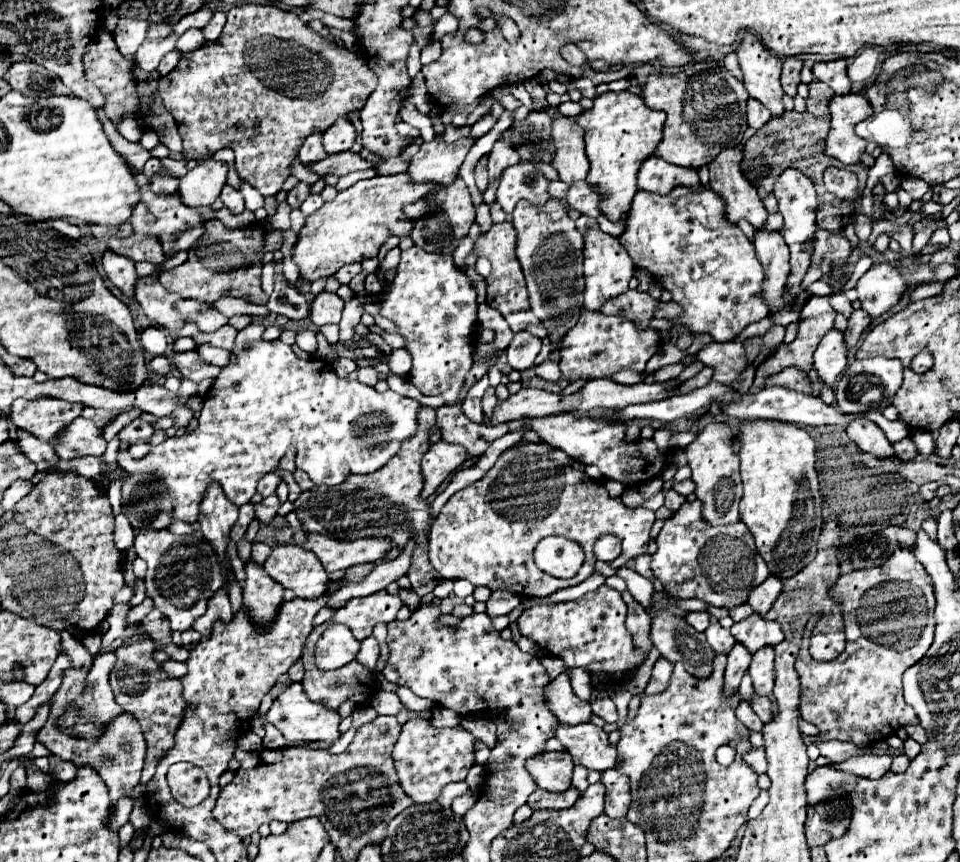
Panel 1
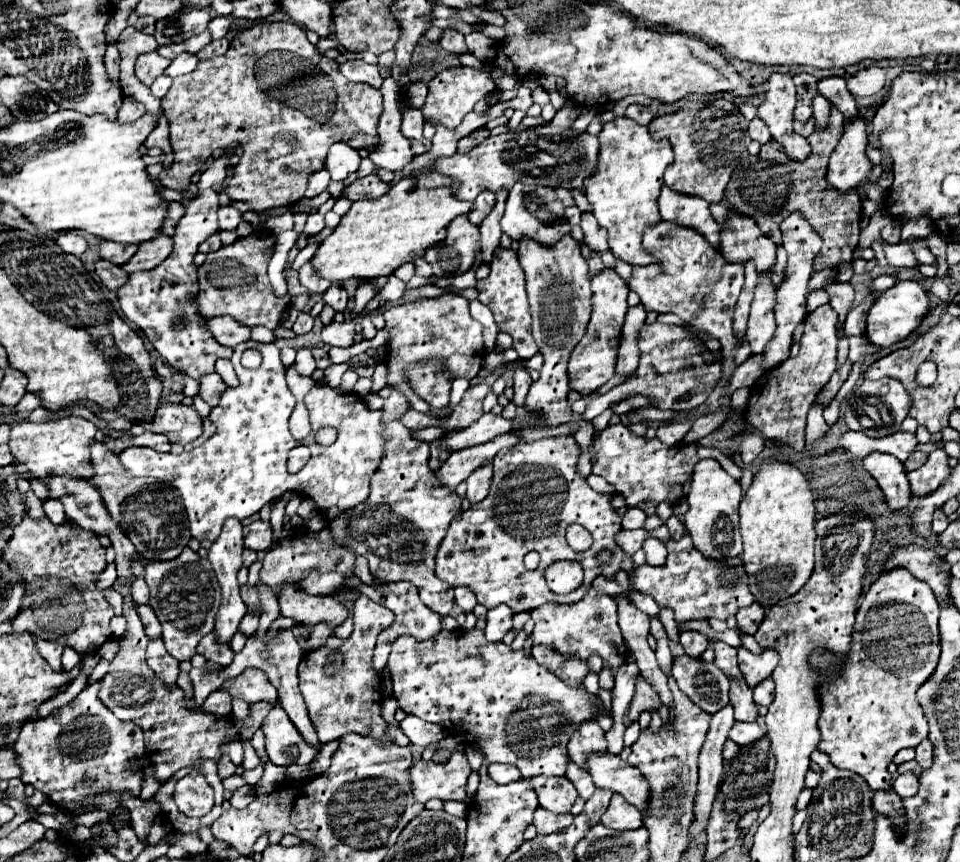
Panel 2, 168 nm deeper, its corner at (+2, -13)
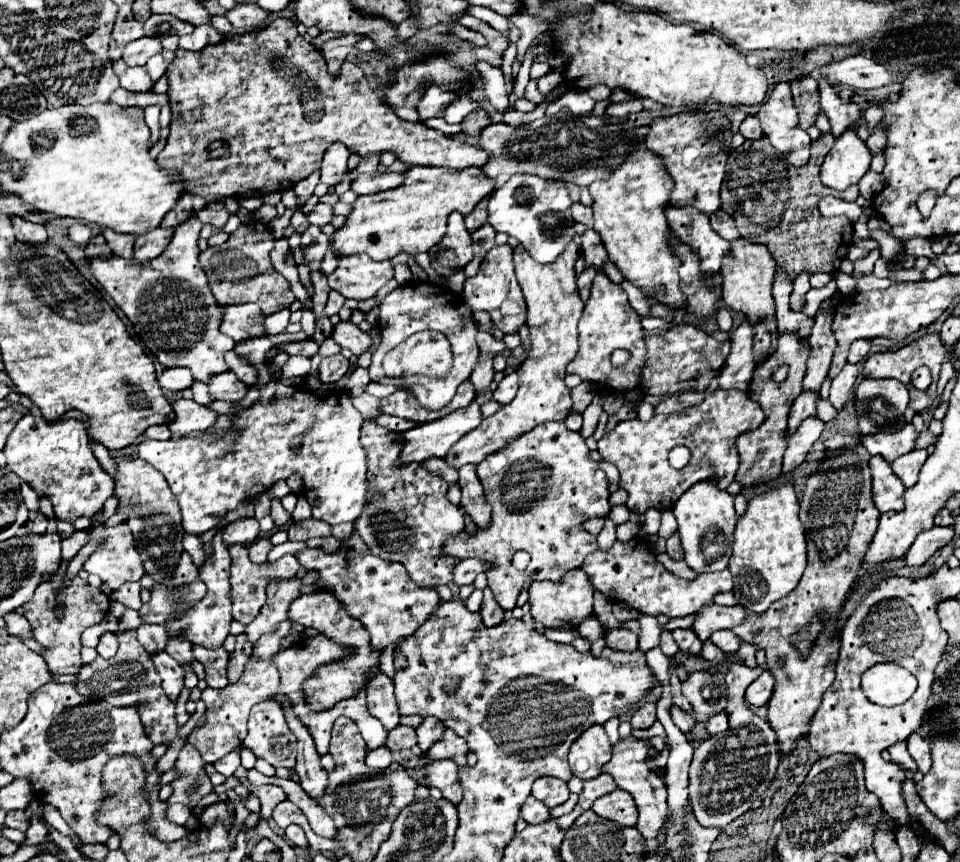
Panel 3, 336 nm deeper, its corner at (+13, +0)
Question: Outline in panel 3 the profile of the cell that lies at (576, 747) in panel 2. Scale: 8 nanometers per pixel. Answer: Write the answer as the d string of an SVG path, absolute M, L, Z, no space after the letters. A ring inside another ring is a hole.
M589 726L569 750L569 766L581 780L589 780L601 774L601 766L611 758L611 744L603 726Z

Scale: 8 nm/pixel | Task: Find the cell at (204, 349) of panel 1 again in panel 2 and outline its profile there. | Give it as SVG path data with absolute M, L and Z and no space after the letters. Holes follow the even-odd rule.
M218 359L218 361L216 361L216 373L224 379L224 383L226 383L228 387L236 387L238 379L236 379L234 367L232 367L232 363L230 363L228 359Z

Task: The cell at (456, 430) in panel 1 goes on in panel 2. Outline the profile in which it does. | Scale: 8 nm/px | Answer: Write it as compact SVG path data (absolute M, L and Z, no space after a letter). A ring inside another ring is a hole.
M484 465L484 467L480 467L480 469L476 469L470 477L468 477L468 493L466 493L466 497L468 497L468 501L472 503L472 505L476 505L476 503L480 503L480 501L484 501L486 499L486 495L488 495L488 489L490 489L490 481L492 481L492 465Z

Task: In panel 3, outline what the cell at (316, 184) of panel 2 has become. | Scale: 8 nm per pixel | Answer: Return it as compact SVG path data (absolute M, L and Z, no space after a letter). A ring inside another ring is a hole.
M315 170L311 176L307 176L307 178L303 178L301 182L297 182L295 186L293 186L293 190L295 190L295 194L299 196L299 200L301 200L301 206L307 202L307 198L313 194L313 190L315 190L315 186L319 184L319 170Z

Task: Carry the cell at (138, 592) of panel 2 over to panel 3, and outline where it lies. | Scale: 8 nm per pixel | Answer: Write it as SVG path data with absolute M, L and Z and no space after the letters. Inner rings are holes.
M125 582L117 592L113 592L113 600L125 604L127 608L133 608L133 610L139 610L141 608L141 598L139 598L139 590L141 590L141 584L139 582Z

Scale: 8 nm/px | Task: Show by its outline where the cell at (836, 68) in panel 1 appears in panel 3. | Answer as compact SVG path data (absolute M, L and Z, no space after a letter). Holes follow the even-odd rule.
M823 74L819 76L819 94L821 94L821 110L827 114L831 122L833 136L839 136L841 132L845 132L845 128L857 122L859 106L855 102L843 102L835 86Z

